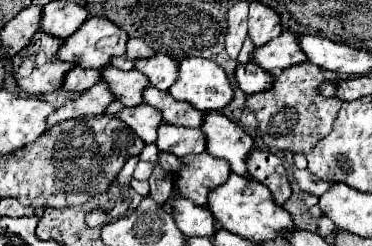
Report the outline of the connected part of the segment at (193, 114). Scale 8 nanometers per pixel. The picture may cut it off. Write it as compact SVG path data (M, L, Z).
M148 87L144 93L144 103L162 111L164 121L178 127L200 127L204 121L204 111L194 109L186 101L176 101L166 91L158 91L156 87Z

